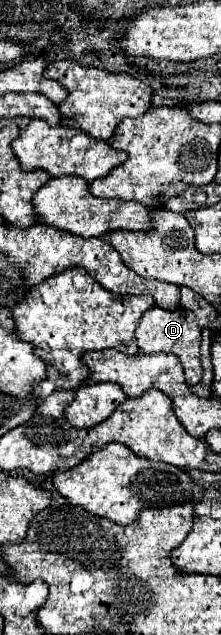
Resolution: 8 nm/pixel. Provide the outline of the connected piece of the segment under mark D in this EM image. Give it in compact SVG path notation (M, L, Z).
M150 308L136 328L136 342L142 354L154 354L154 352L170 352L176 354L184 366L186 384L194 386L202 378L202 366L200 366L200 326L188 310L164 310L164 308Z

